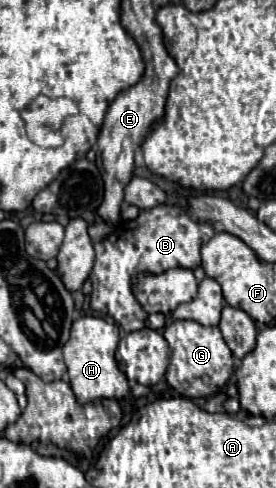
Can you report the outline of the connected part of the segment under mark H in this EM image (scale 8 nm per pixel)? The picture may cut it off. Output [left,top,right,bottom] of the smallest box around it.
[64,316,130,404]

